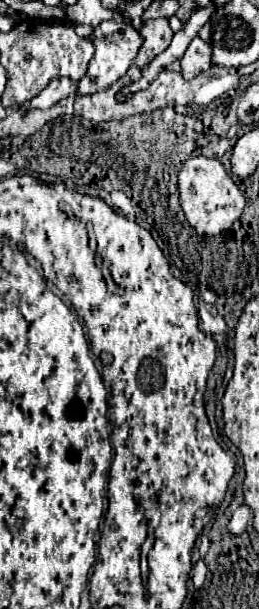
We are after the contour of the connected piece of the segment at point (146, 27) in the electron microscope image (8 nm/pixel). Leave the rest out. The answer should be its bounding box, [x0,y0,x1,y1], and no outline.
[135,18,173,68]

